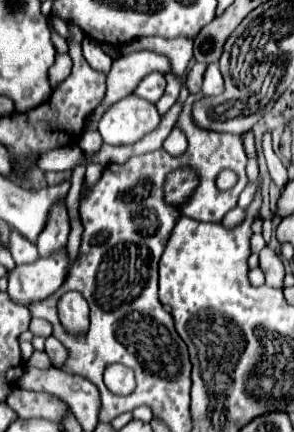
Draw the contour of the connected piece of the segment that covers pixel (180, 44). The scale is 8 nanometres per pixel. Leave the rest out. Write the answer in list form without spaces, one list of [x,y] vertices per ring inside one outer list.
[[[145,37],[139,41],[133,41],[129,45],[121,47],[121,53],[133,53],[133,51],[141,51],[141,49],[149,49],[161,55],[167,55],[171,59],[171,73],[175,75],[183,75],[191,57],[193,57],[193,39],[161,39],[161,37]]]

